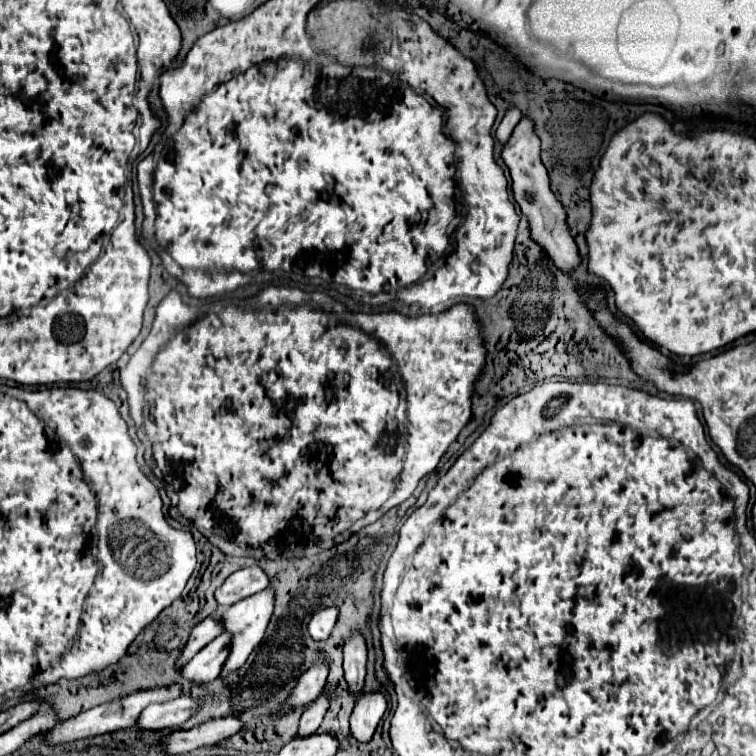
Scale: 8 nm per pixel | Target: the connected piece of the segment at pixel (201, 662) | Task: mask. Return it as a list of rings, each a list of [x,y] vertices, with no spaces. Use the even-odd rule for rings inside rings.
[[[222,632],[218,638],[214,638],[210,644],[206,644],[182,670],[186,672],[188,680],[194,682],[208,682],[218,678],[222,672],[228,654],[230,654],[230,632]]]

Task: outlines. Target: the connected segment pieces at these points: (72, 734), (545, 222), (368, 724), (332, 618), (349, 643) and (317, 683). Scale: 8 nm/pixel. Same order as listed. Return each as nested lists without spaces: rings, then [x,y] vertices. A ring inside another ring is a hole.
[[[174,682],[174,684],[168,684],[168,686],[160,686],[160,688],[148,688],[148,690],[138,690],[138,692],[132,692],[128,696],[124,696],[122,700],[112,700],[108,704],[100,704],[96,708],[90,708],[74,718],[68,718],[64,722],[58,724],[58,728],[54,728],[54,732],[48,732],[50,736],[50,742],[52,744],[60,744],[60,742],[70,742],[70,740],[82,740],[82,738],[90,738],[90,736],[96,736],[96,734],[104,734],[104,732],[114,732],[114,730],[122,730],[122,728],[130,728],[138,722],[142,710],[150,704],[164,704],[164,702],[170,702],[170,700],[176,700],[180,698],[184,692],[182,692],[182,684],[180,682]]]
[[[524,116],[518,122],[518,128],[514,128],[510,140],[506,142],[502,150],[502,158],[510,170],[512,176],[512,190],[514,190],[514,200],[520,204],[522,212],[530,220],[532,228],[532,238],[546,250],[546,254],[552,258],[552,262],[562,268],[562,270],[572,270],[578,262],[578,248],[566,228],[566,214],[562,204],[558,204],[558,198],[550,192],[550,182],[546,176],[546,168],[540,162],[540,138],[536,136],[534,130],[534,120]]]
[[[364,692],[350,716],[350,730],[354,732],[354,738],[360,742],[368,742],[380,722],[380,718],[386,712],[386,696],[384,692]]]
[[[330,606],[330,608],[322,608],[320,612],[316,612],[308,624],[308,632],[314,640],[326,640],[330,636],[330,632],[334,630],[334,624],[338,620],[340,610]]]
[[[354,630],[344,642],[344,674],[350,684],[350,692],[362,694],[366,678],[366,640],[360,630]]]
[[[326,656],[318,658],[300,678],[294,688],[294,692],[288,696],[290,708],[304,708],[306,704],[312,704],[318,694],[324,690],[326,680],[330,672],[330,660]]]

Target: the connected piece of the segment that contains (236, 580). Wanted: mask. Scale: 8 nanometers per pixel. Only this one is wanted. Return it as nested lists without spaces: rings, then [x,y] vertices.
[[[258,566],[242,568],[226,578],[226,582],[216,592],[216,600],[220,606],[230,606],[256,592],[262,592],[264,588],[268,588],[268,584],[270,584],[270,578],[262,568]]]

